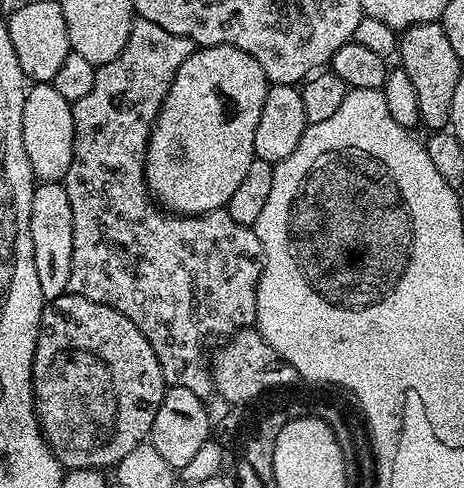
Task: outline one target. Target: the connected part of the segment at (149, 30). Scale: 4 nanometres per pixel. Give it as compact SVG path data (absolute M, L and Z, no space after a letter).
M137 16L130 27L130 39L126 39L126 47L110 63L96 66L94 75L94 88L86 99L78 99L72 102L72 118L74 119L74 151L72 152L72 162L68 168L68 174L64 176L62 182L66 195L70 199L70 211L74 219L74 255L70 263L70 283L68 292L74 295L82 295L82 299L90 299L94 303L102 303L106 307L114 307L154 347L154 355L158 355L158 363L162 367L164 384L168 387L186 387L186 391L194 391L194 395L205 399L211 398L214 393L212 384L212 374L210 372L210 361L204 358L204 349L200 344L208 341L211 337L227 339L240 329L247 329L256 324L256 300L258 299L258 283L260 282L260 271L264 263L264 252L262 243L258 239L255 228L234 223L230 219L227 208L215 209L209 213L204 213L200 217L181 217L174 213L165 211L148 192L148 184L144 178L144 160L148 150L148 137L152 133L152 124L156 122L158 111L170 91L170 83L174 83L174 75L178 75L178 67L186 63L190 54L195 53L198 46L190 39L182 35L170 35L170 31L165 31L163 27L158 27L158 23L150 23L150 19Z

